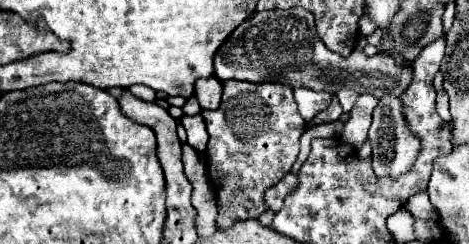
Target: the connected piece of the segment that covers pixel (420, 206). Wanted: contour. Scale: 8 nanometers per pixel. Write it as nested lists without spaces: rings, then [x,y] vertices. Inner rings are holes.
[[[425,191],[409,197],[409,201],[405,203],[405,209],[407,209],[413,217],[419,217],[419,219],[427,219],[427,217],[429,217],[429,219],[437,219],[437,213],[435,213],[435,209],[431,207],[429,197],[427,197]]]

